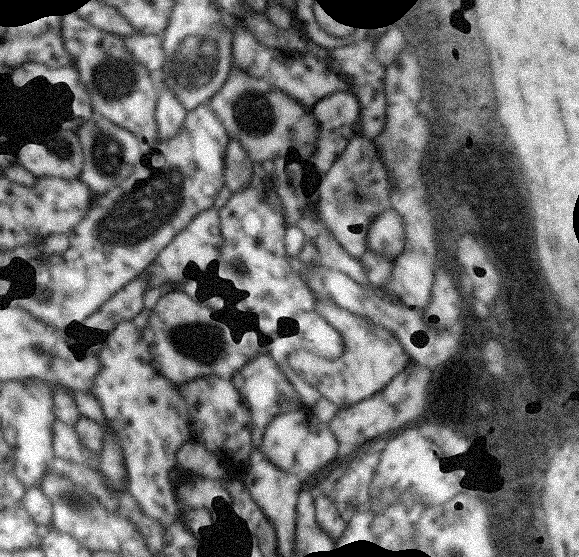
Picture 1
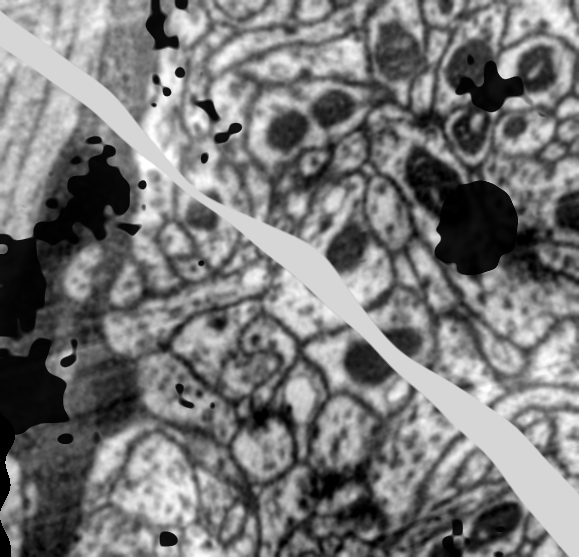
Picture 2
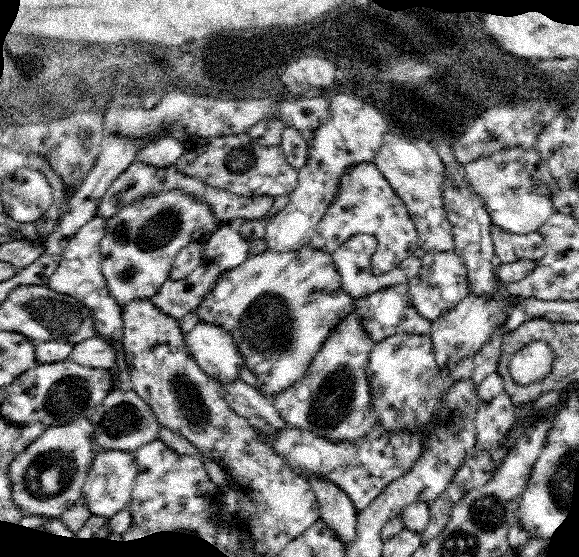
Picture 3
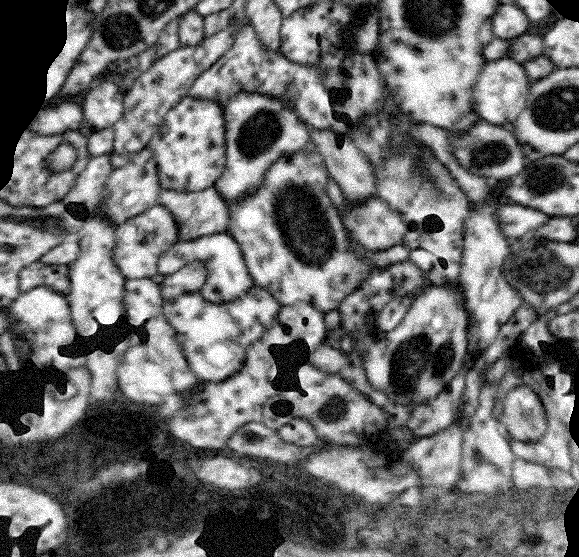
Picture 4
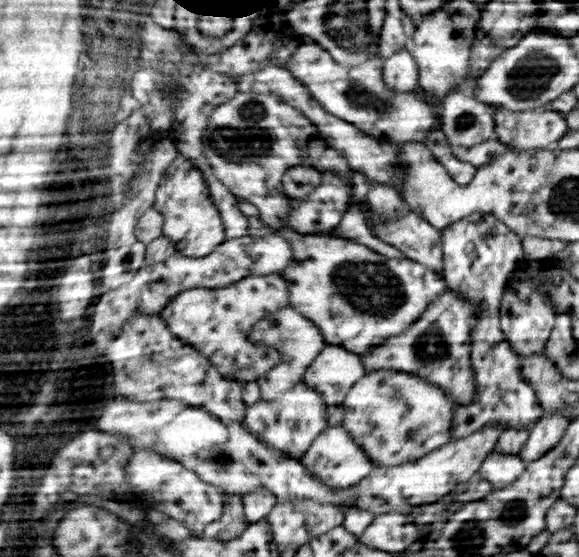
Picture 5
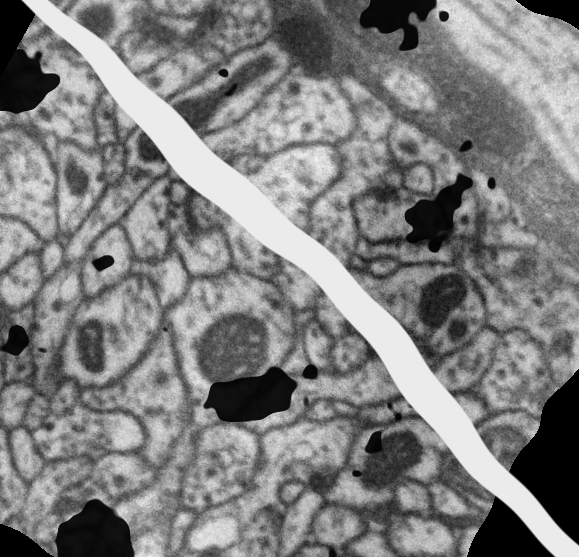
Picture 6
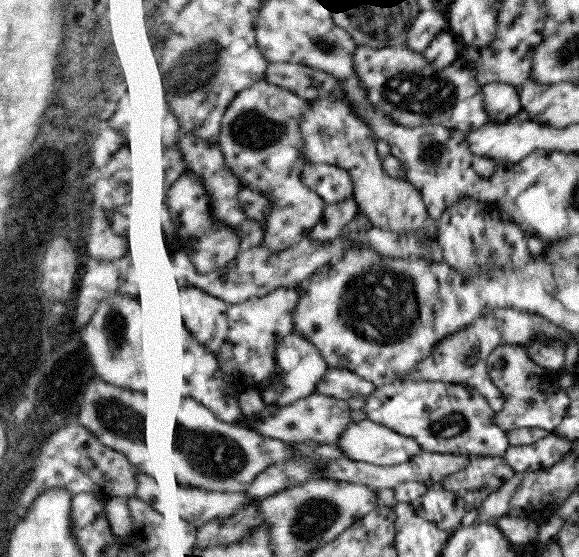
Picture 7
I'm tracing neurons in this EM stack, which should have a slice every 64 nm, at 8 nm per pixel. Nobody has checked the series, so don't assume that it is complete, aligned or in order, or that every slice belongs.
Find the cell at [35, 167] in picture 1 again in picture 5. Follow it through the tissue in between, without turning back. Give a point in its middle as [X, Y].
[538, 129]

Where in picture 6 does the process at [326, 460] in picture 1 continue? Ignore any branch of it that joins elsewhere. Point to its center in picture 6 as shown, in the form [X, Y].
[145, 222]

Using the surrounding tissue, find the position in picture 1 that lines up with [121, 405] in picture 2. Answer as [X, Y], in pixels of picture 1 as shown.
[449, 404]

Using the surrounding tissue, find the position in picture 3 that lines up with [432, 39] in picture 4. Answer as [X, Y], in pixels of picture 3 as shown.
[170, 518]

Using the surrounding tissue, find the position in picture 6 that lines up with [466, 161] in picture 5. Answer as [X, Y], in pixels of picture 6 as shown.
[299, 500]

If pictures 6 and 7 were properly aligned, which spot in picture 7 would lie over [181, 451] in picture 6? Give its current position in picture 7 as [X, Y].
[491, 299]

